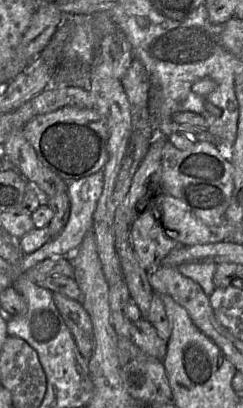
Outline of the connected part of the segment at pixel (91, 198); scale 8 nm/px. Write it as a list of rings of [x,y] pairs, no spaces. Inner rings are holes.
[[[103,170],[71,181],[67,184],[67,193],[69,195],[70,212],[68,221],[63,230],[54,238],[49,239],[41,248],[35,252],[23,257],[26,272],[36,266],[39,262],[56,256],[65,256],[76,253],[81,245],[85,235],[93,230],[93,216],[97,206],[97,202],[103,190]]]

